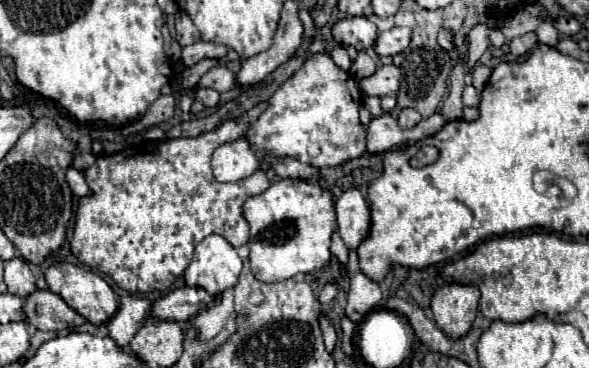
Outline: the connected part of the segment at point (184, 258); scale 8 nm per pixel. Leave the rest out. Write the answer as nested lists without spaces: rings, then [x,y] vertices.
[[[259,103],[241,119],[225,121],[215,131],[203,133],[195,139],[163,139],[131,147],[115,155],[97,157],[95,165],[83,171],[89,187],[93,189],[93,197],[83,197],[79,201],[77,223],[71,239],[73,255],[91,269],[113,277],[121,289],[129,293],[149,293],[169,289],[191,263],[195,245],[211,233],[221,233],[233,247],[245,245],[249,241],[249,223],[243,217],[243,203],[249,197],[263,193],[271,183],[263,171],[257,171],[237,183],[219,183],[213,177],[209,161],[215,147],[245,135],[249,125],[261,115],[263,107],[267,107],[267,103]]]

